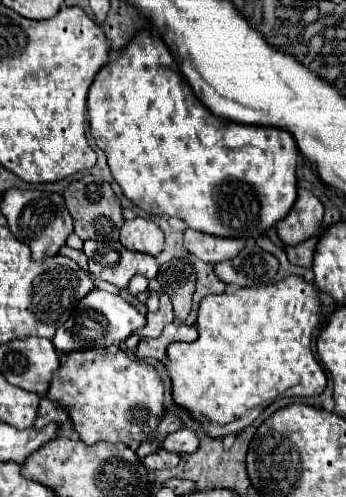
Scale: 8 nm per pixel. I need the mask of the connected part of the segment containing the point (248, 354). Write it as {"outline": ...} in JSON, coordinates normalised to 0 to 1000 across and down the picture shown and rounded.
{"outline":[[[835,553],[824,561],[812,561],[806,569],[783,569],[766,577],[697,577],[679,590],[656,594],[656,590],[633,590],[633,594],[598,594],[581,614],[575,614],[575,634],[569,634],[569,666],[575,666],[575,682],[564,690],[500,690],[483,702],[483,746],[488,759],[500,767],[500,803],[512,815],[535,819],[549,835],[575,847],[569,839],[598,839],[633,855],[668,851],[685,839],[708,835],[714,827],[725,827],[731,819],[789,807],[801,795],[853,795],[853,799],[916,799],[934,791],[939,775],[945,775],[945,759],[934,751],[934,742],[922,738],[922,730],[910,726],[905,710],[899,710],[899,678],[910,658],[922,654],[922,638],[928,638],[928,602],[922,602],[922,586],[905,569],[887,569],[876,557],[858,553]]]}

